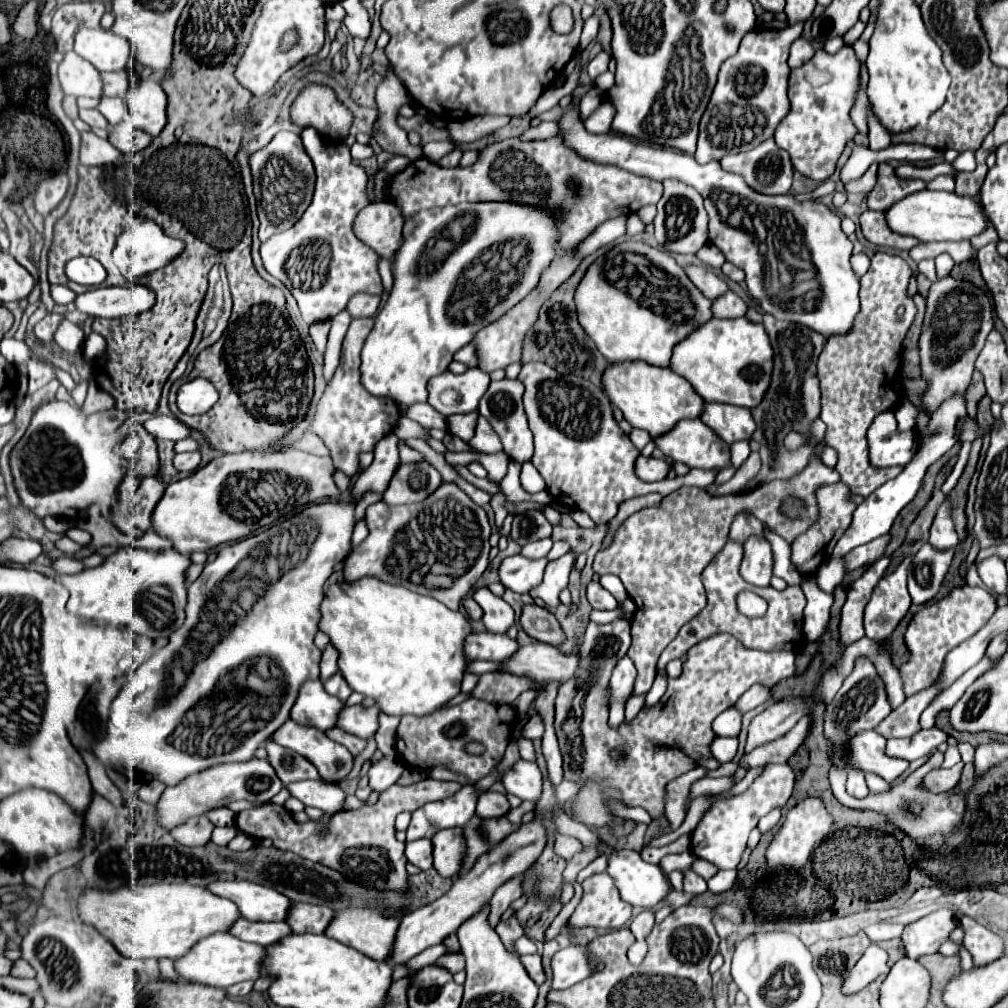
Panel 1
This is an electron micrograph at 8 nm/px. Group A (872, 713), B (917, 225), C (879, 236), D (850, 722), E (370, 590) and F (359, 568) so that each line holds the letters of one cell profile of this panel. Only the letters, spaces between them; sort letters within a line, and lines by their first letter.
A D
B
C
E
F

